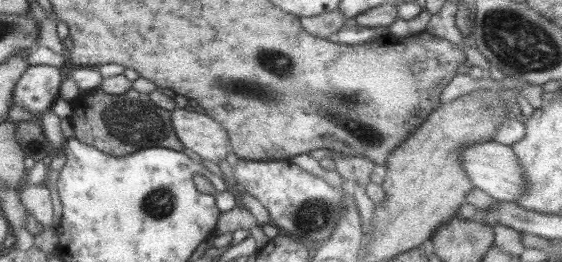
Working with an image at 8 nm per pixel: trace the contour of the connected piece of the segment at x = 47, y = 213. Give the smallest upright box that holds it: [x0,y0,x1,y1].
[20,184,53,226]

